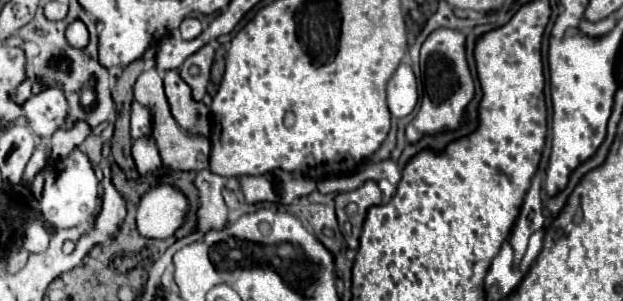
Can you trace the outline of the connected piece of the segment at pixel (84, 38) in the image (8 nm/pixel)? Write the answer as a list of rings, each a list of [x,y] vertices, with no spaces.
[[[74,21],[68,29],[66,29],[66,39],[72,47],[84,47],[88,43],[88,29],[84,27],[82,21]]]

